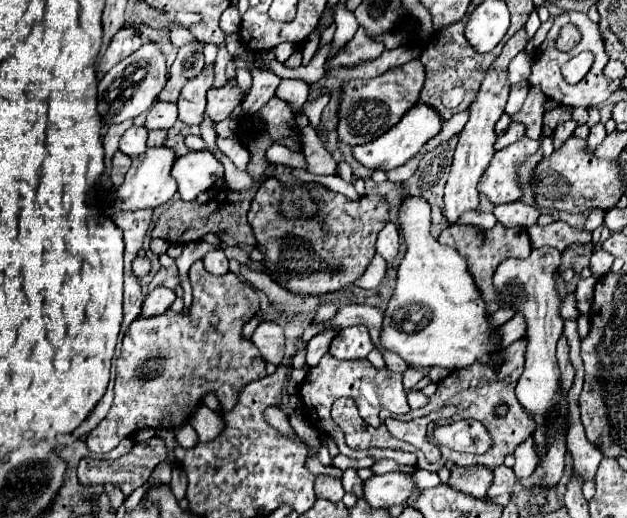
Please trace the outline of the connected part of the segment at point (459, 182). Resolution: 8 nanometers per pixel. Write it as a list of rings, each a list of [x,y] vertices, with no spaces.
[[[519,29],[505,45],[501,55],[495,59],[495,63],[491,63],[491,67],[487,69],[487,75],[477,91],[475,101],[469,105],[469,121],[465,125],[465,129],[459,133],[459,143],[453,155],[453,163],[451,163],[451,171],[449,171],[449,179],[445,185],[445,217],[449,223],[455,223],[459,219],[459,215],[467,209],[477,209],[479,205],[479,191],[477,191],[477,183],[481,179],[481,175],[487,169],[487,163],[493,159],[495,151],[493,145],[497,141],[495,135],[495,123],[499,121],[505,103],[507,103],[507,95],[509,95],[509,81],[507,81],[507,67],[511,63],[511,59],[523,51],[527,45],[527,33],[525,29]]]

